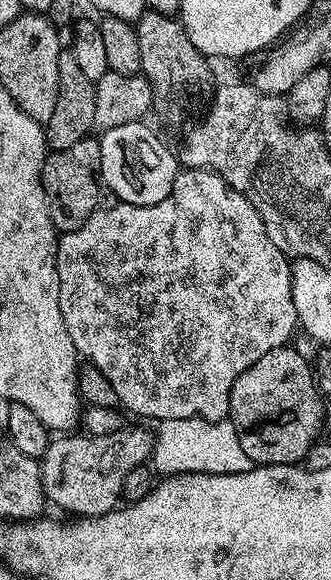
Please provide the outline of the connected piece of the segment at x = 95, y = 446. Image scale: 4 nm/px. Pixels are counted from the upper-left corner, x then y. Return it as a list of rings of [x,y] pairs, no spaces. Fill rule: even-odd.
[[[129,426],[113,434],[84,436],[75,432],[70,436],[52,437],[39,462],[46,501],[79,518],[107,514],[120,505],[125,476],[129,476],[133,468],[144,465],[152,457],[154,449],[155,434],[139,426]]]

